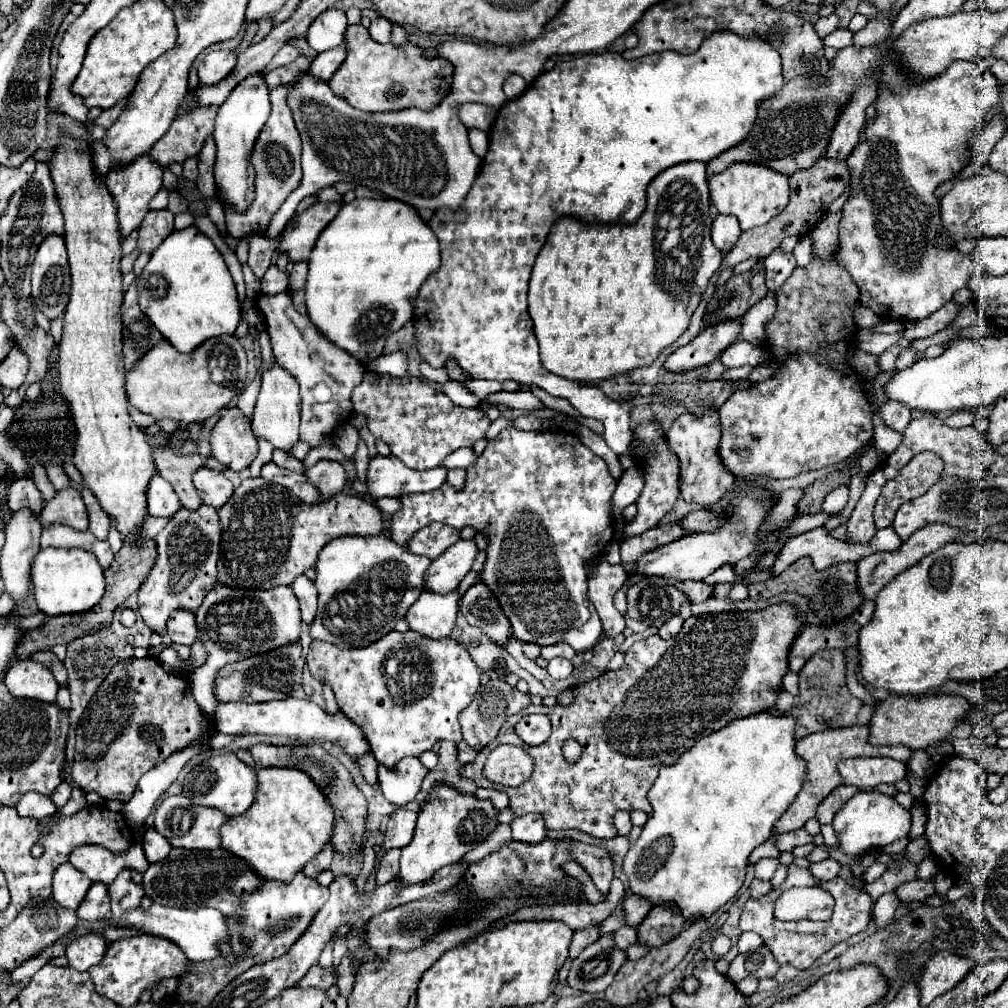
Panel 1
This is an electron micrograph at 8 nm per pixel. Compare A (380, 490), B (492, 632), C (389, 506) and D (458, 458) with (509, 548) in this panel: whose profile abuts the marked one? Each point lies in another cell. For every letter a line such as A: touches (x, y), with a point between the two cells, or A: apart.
A: touches (423, 492)
B: touches (499, 605)
C: touches (399, 507)
D: touches (473, 464)

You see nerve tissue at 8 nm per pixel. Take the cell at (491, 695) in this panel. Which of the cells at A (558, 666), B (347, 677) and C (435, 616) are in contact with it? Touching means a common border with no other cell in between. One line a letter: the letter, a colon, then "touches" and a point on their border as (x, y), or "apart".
A: apart
B: touches (462, 710)
C: apart

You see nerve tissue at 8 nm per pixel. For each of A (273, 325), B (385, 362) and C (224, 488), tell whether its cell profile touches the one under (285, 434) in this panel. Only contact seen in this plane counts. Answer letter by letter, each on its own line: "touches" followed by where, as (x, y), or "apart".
A: touches (299, 394)
B: apart
C: apart

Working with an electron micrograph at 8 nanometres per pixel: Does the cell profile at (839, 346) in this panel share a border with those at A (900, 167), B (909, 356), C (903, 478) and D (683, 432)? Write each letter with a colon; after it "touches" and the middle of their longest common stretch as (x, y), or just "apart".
A: touches (848, 275)
B: apart
C: apart
D: touches (718, 446)

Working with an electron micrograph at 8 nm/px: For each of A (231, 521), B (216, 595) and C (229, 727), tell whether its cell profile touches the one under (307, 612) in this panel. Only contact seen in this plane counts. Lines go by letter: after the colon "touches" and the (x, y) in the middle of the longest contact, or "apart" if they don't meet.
A: touches (296, 577)
B: touches (298, 601)
C: apart

